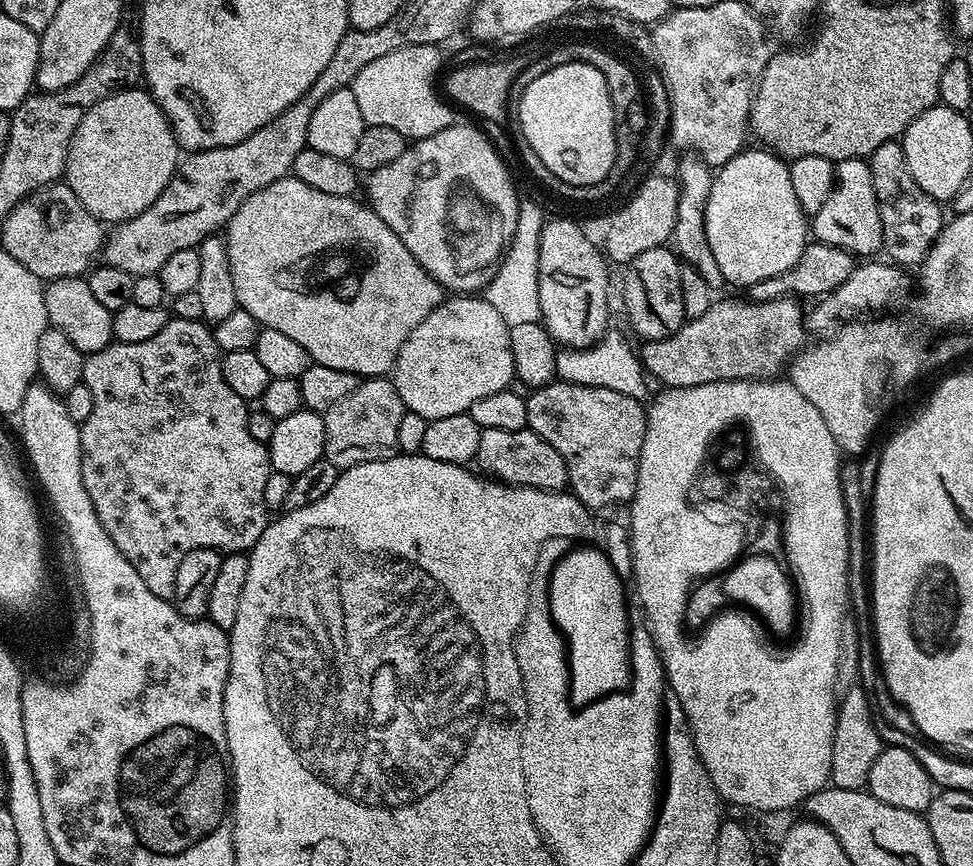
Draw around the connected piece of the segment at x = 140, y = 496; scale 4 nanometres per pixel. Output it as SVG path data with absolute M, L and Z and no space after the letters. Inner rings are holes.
M170 318L166 326L154 334L146 342L130 342L121 344L113 342L102 350L89 352L84 357L83 383L94 394L94 410L90 410L90 418L80 425L80 445L84 451L82 462L82 482L86 486L86 494L90 494L90 502L98 514L98 522L110 534L114 546L122 550L126 562L138 570L138 578L146 582L150 594L158 594L158 598L171 601L174 594L174 578L178 574L178 562L190 554L190 550L213 548L221 554L247 553L262 538L264 528L270 522L270 510L264 504L266 478L270 478L272 463L268 453L268 445L257 442L248 429L249 405L230 386L226 386L226 378L220 365L222 353L216 344L213 329L207 323L198 320L178 320Z

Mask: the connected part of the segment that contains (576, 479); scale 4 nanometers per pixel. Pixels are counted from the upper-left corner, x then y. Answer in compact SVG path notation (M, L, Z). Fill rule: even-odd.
M556 378L551 383L527 393L526 418L528 429L538 434L538 438L550 442L550 446L554 446L558 454L562 454L562 462L566 462L568 471L570 491L589 510L608 508L611 504L627 505L631 501L636 489L642 438L646 438L648 421L645 405L639 399L622 394L618 390L571 384L569 381Z

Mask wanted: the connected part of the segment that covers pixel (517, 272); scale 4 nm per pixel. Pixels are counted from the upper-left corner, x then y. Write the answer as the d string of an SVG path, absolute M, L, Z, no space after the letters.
M521 199L518 212L518 223L511 242L505 249L497 268L494 279L487 281L484 298L494 306L508 327L540 320L538 306L538 246L541 231L546 223L545 211L534 201Z

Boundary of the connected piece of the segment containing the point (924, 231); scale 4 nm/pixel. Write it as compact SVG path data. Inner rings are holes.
M899 139L887 140L867 157L870 166L870 178L874 178L874 198L878 198L878 214L882 214L883 251L888 252L887 259L897 266L919 266L928 251L934 246L938 234L946 223L946 215L942 209L941 201L936 200L918 182L914 182L914 174L910 174L910 166L906 166L906 154L903 143Z

